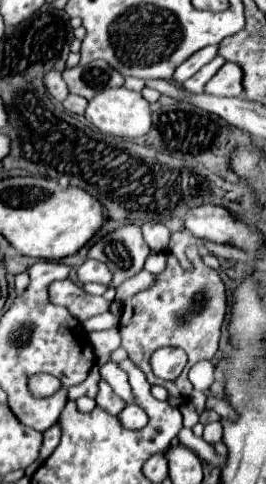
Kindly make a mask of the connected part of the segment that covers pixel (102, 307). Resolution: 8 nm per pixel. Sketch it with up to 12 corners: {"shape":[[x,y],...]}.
{"shape":[[71,279],[51,283],[51,303],[75,319],[105,313],[107,299],[85,293]]}

